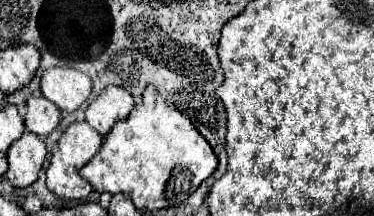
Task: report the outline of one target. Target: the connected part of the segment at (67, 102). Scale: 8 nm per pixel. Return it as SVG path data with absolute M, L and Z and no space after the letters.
M50 68L42 74L42 94L60 110L74 112L90 96L92 80L74 68Z

